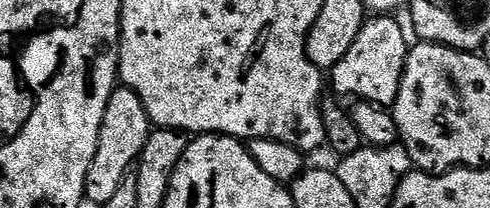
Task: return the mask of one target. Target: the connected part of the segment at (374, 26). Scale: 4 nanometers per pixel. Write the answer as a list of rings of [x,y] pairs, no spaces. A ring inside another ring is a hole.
[[[373,16],[364,22],[347,54],[331,69],[335,93],[343,94],[346,99],[362,98],[382,108],[392,107],[397,101],[411,42],[405,39],[405,30],[395,19],[393,16]]]

